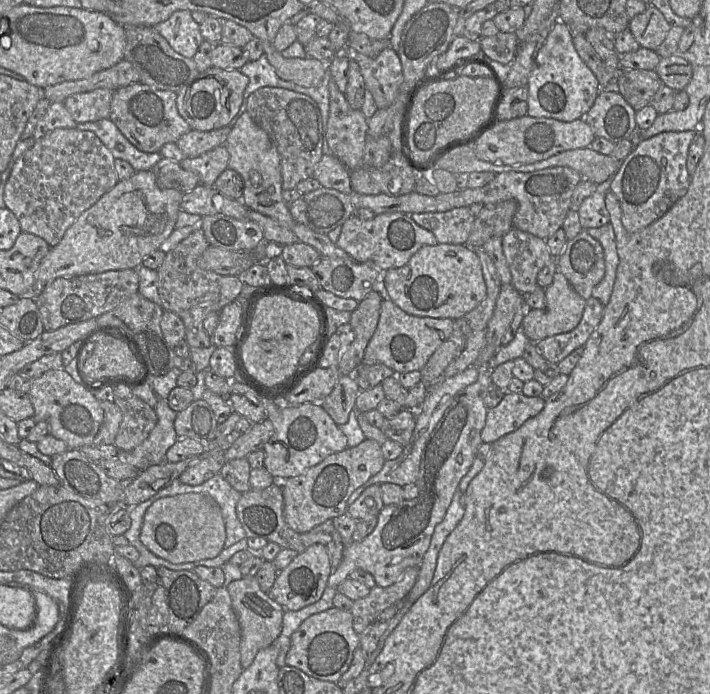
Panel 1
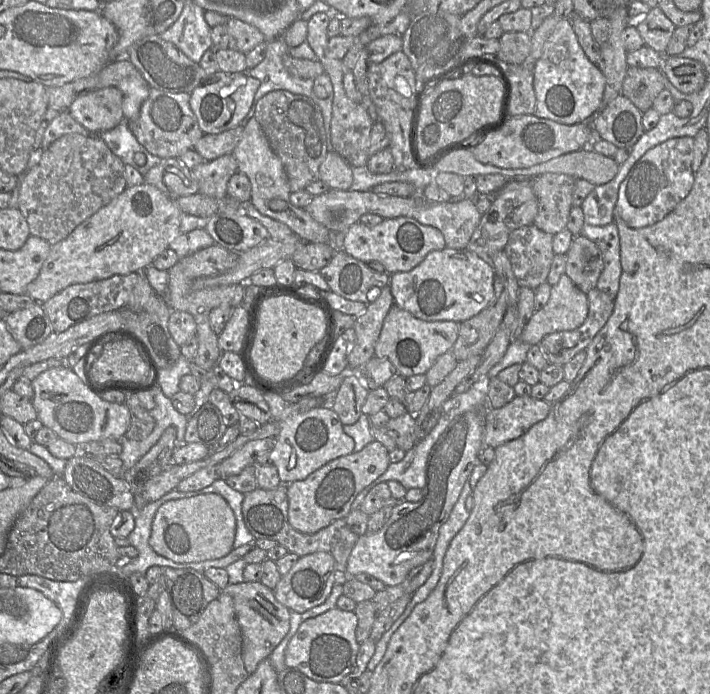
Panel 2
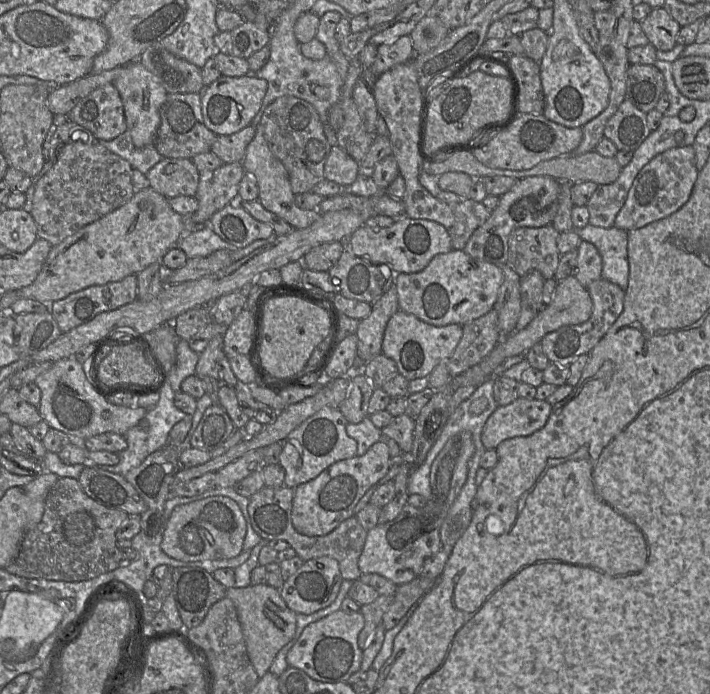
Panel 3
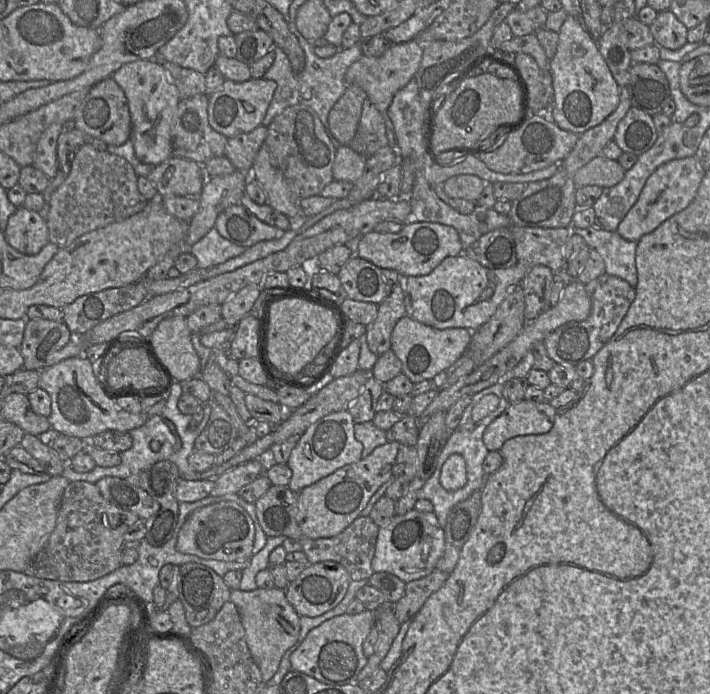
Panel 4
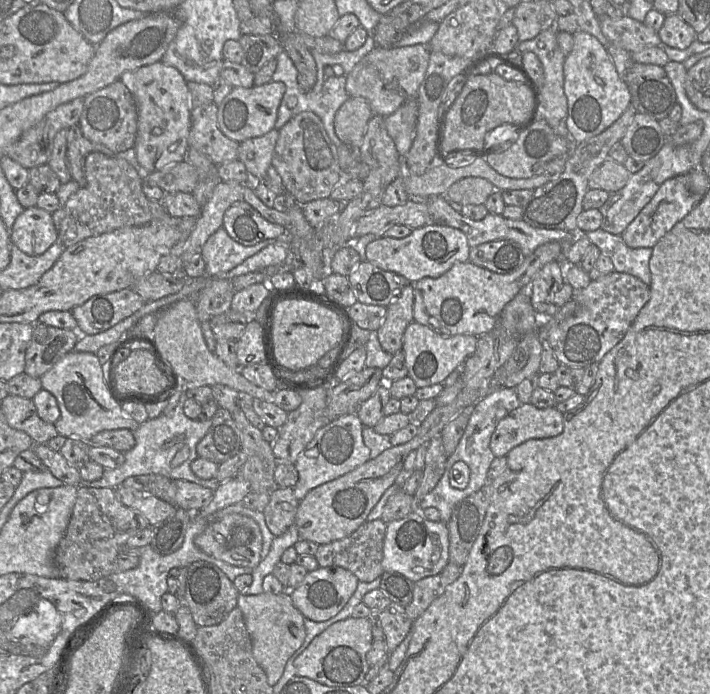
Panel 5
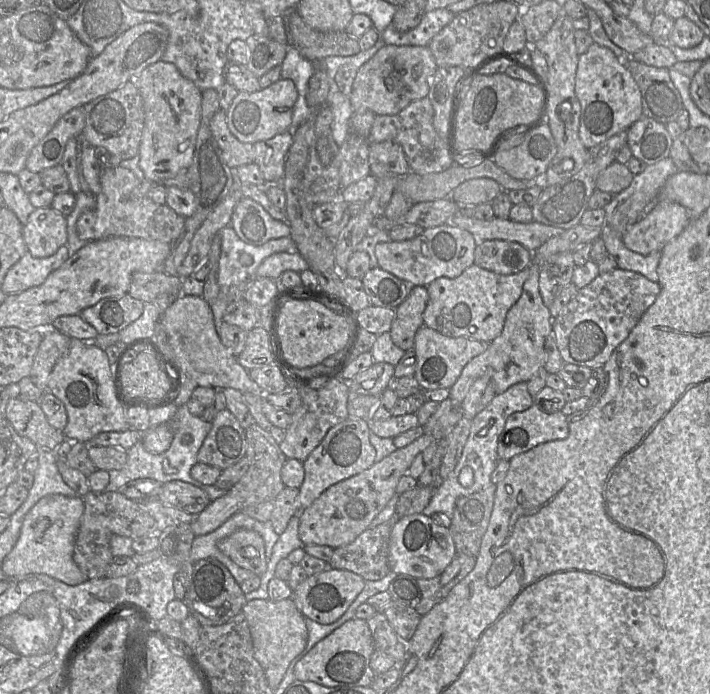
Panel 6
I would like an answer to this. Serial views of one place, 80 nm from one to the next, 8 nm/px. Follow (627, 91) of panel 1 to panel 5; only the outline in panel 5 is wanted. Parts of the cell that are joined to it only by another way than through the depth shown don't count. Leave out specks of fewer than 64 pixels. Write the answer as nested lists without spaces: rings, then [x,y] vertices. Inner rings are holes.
[[[634,62],[625,76],[637,112],[659,121],[678,103],[675,89],[662,66]]]

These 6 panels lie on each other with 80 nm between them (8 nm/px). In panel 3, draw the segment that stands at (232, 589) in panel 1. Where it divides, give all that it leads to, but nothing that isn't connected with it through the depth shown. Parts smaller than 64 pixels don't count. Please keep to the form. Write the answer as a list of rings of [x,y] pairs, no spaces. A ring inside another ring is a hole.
[[[267,584],[228,588],[226,597],[234,603],[247,655],[261,678],[269,671],[279,650],[293,638],[296,629],[296,613],[288,608],[279,590]]]

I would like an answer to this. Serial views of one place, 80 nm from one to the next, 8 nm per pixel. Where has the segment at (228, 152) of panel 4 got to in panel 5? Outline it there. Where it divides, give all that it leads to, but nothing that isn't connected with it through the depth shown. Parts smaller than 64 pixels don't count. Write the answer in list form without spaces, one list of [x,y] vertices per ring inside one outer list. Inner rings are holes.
[[[278,129],[263,136],[250,138],[239,143],[238,160],[256,181],[266,181],[272,166],[272,157],[278,139]]]

